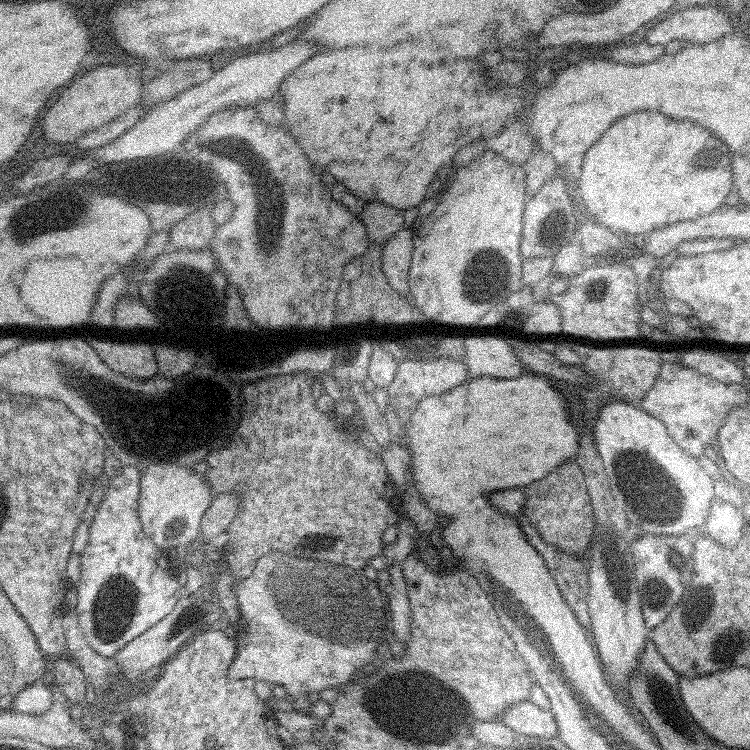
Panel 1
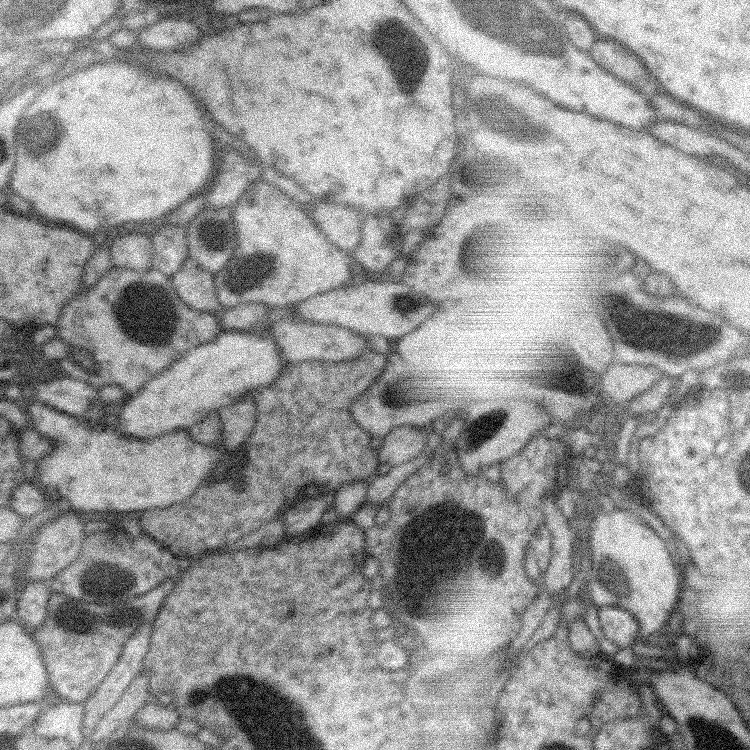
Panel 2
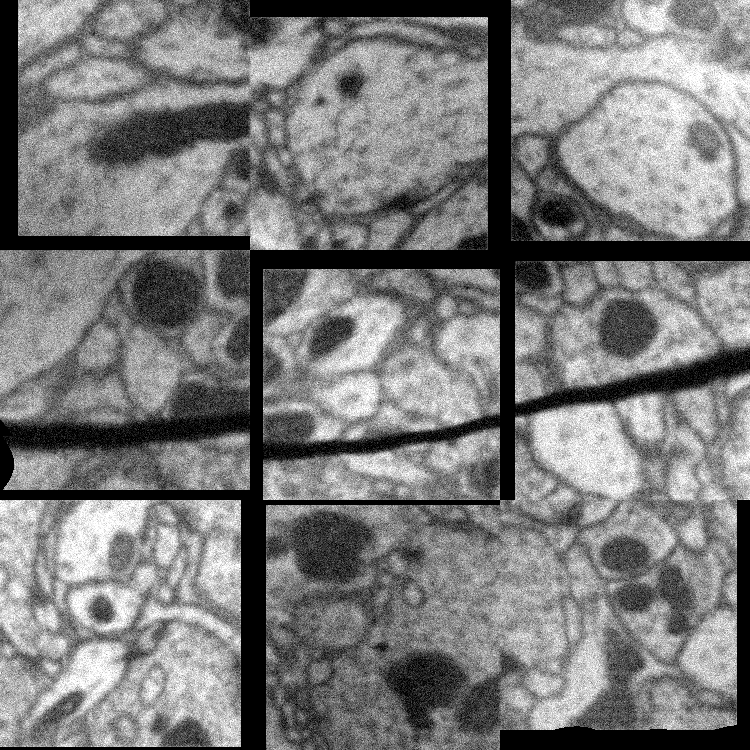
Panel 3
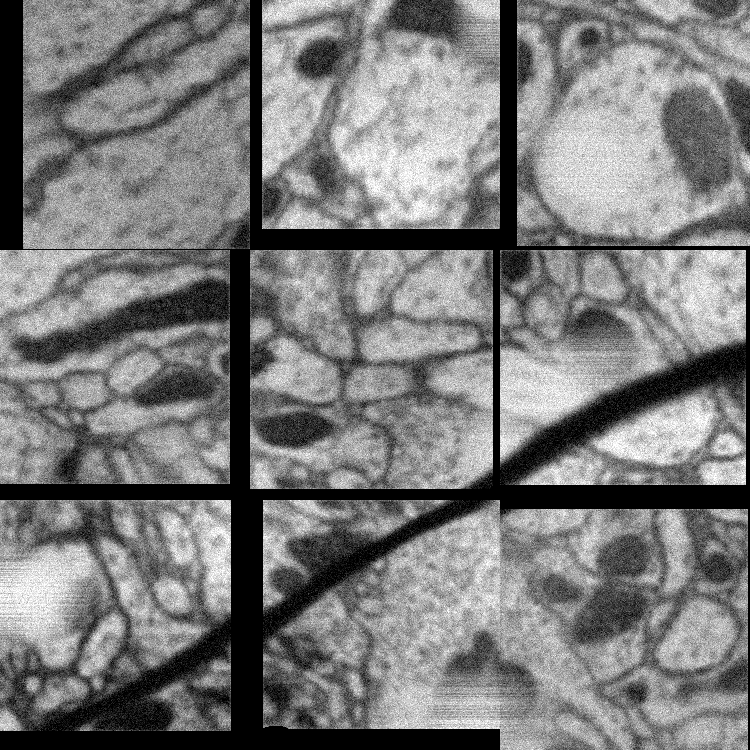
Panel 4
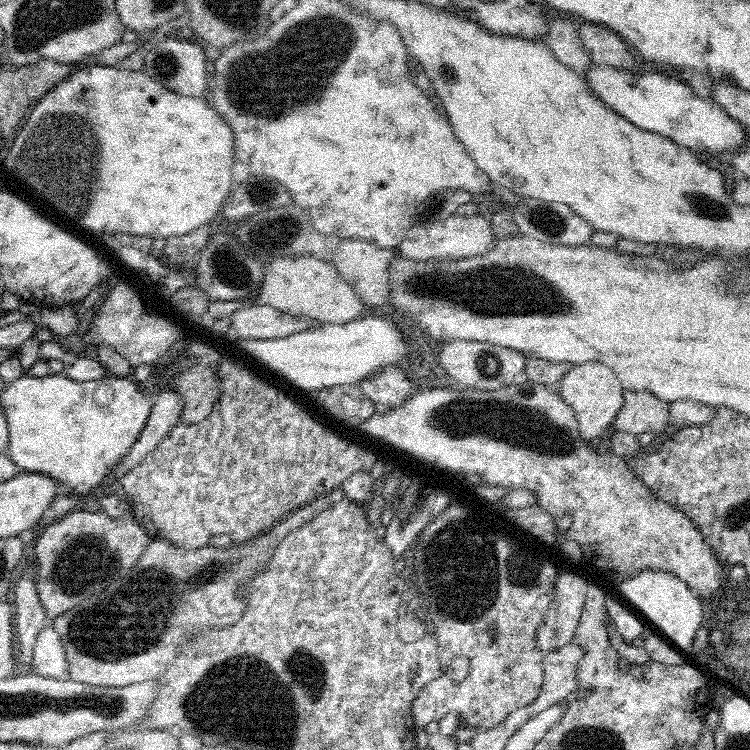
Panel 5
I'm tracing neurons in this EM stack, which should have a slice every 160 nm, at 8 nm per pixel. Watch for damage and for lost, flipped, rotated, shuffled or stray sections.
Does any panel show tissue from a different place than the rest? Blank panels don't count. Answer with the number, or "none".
none

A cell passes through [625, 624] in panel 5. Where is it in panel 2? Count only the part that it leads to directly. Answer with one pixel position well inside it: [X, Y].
[618, 626]

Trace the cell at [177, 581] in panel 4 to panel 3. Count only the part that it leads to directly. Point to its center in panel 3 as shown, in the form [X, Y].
[170, 542]

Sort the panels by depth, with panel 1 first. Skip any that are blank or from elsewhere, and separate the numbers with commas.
1, 3, 2, 4, 5

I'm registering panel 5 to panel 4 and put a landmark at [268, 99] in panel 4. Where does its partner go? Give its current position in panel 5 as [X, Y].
[515, 129]

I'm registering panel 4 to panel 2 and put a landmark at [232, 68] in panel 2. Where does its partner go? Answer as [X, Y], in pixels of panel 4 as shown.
[540, 68]

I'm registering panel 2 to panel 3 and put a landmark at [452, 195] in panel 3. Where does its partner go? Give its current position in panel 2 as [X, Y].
[286, 192]

